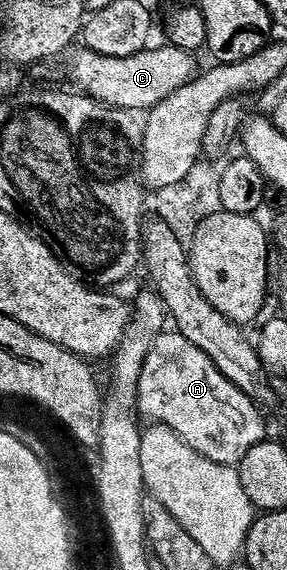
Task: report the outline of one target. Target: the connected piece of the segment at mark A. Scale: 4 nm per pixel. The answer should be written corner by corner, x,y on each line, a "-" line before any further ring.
163,329
161,334
156,336
156,340
152,340
152,348
148,348
148,356
142,364
142,371
138,373
138,389
136,391
136,410
143,414
144,417
150,418
146,420
153,420
159,425
164,425
172,428
173,431
181,437
182,440
188,444
189,447
196,449
202,456
206,456
214,463
222,463
225,466
237,465
243,454
248,448
252,448
256,443
263,441
266,434
264,434
264,420
259,412
261,410
248,395
236,388
234,384
226,376
224,376
214,364
208,360
208,356
204,356
204,352
200,352
200,348
196,348
196,344
188,344
188,340
184,340
184,336
175,332
173,329

